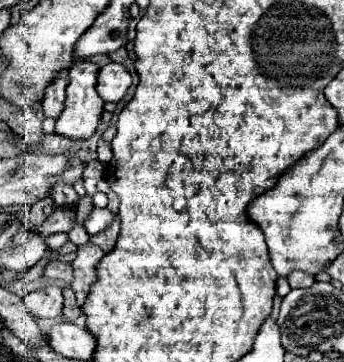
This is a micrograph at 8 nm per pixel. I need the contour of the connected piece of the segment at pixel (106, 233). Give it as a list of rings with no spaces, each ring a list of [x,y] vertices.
[[[114,218],[114,222],[112,222],[106,230],[98,232],[96,236],[92,236],[92,238],[90,238],[90,242],[92,242],[92,244],[96,244],[96,246],[100,246],[104,252],[110,252],[110,250],[114,248],[114,244],[116,244],[118,230],[120,230],[120,220],[118,220],[118,218]]]

